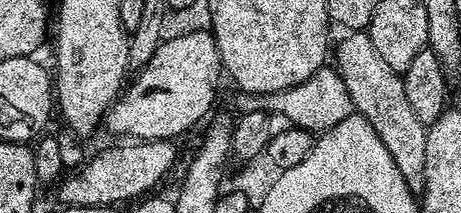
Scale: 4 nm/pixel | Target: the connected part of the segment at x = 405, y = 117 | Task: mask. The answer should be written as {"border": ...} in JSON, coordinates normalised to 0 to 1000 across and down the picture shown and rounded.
{"border":[[[759,141],[748,155],[742,192],[731,192],[720,244],[720,282],[731,338],[746,376],[746,399],[761,451],[766,521],[787,545],[816,629],[824,629],[824,657],[833,685],[842,685],[842,714],[850,723],[850,751],[876,817],[876,854],[885,854],[892,901],[907,911],[920,873],[920,700],[924,690],[926,587],[902,554],[894,498],[885,479],[885,441],[876,441],[876,385],[870,352],[824,254],[816,254],[816,216],[807,216],[800,164],[785,141]]]}

